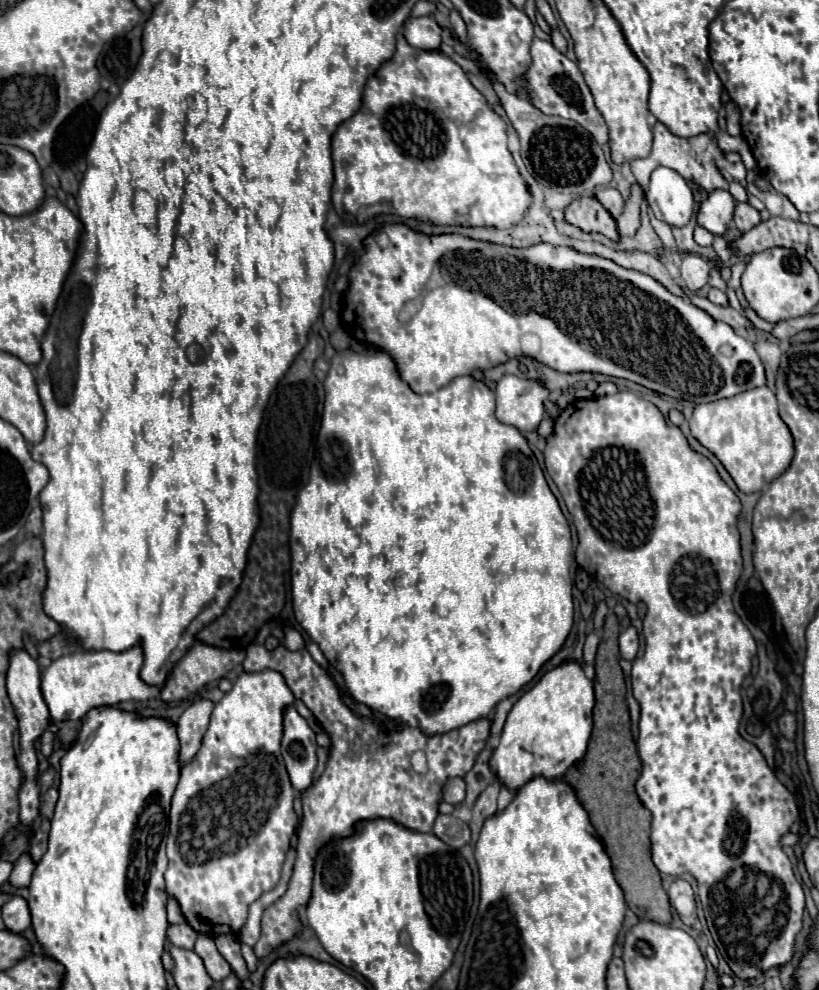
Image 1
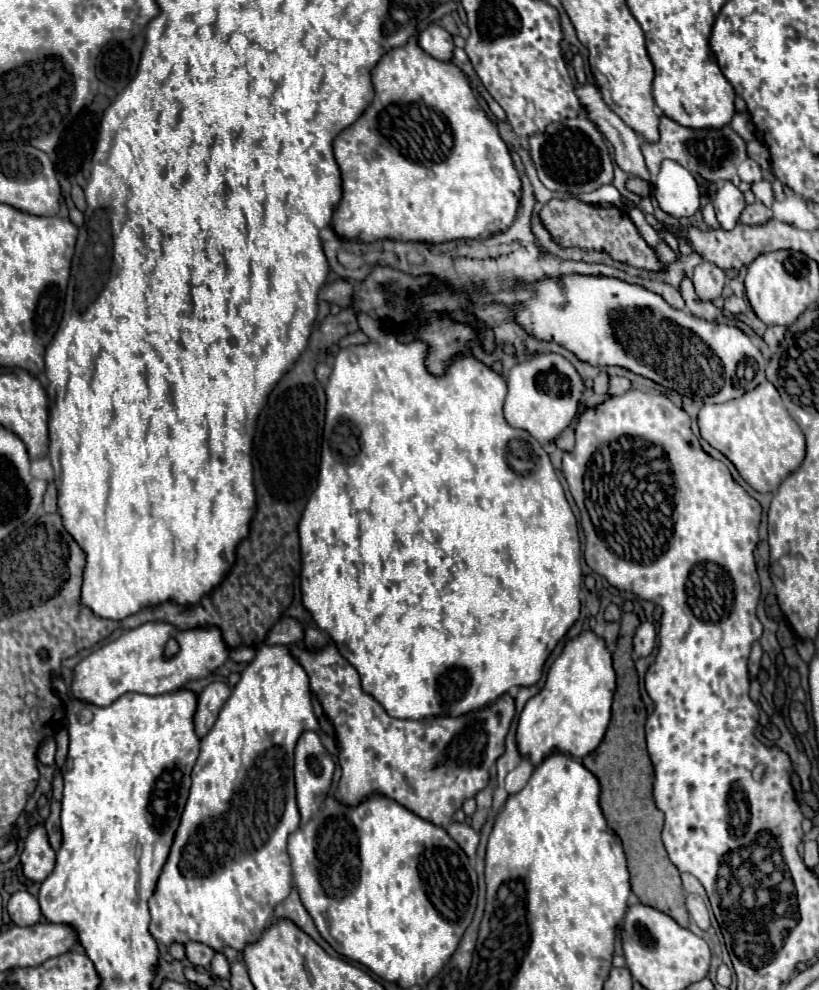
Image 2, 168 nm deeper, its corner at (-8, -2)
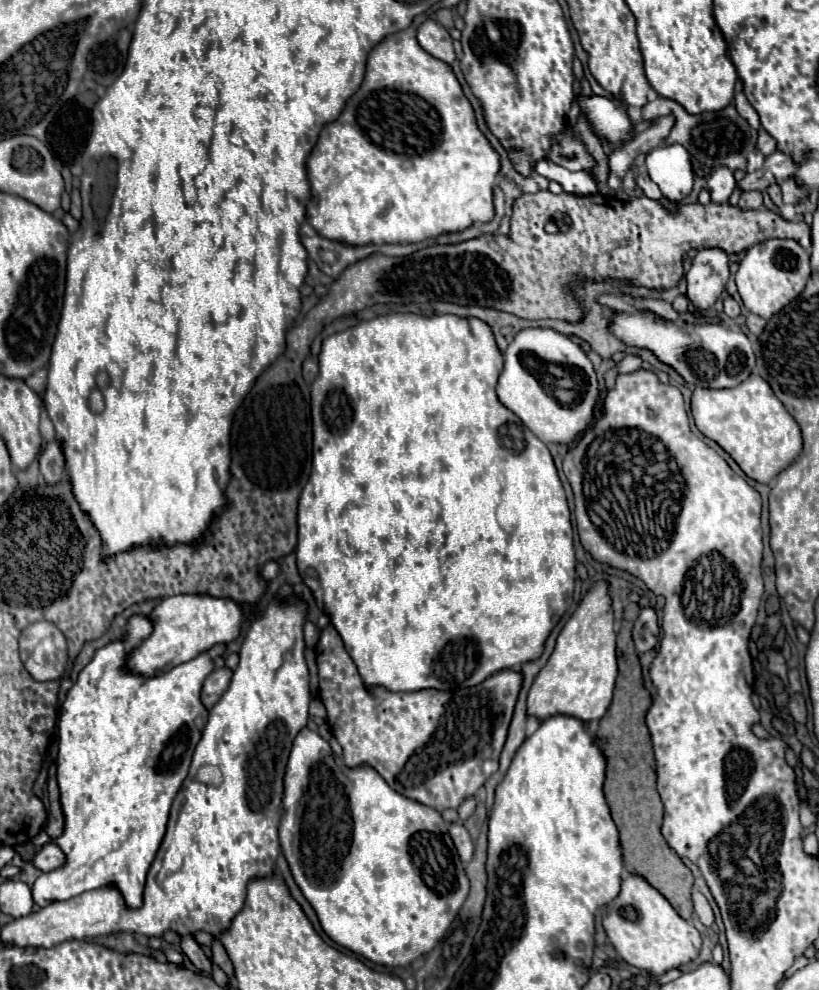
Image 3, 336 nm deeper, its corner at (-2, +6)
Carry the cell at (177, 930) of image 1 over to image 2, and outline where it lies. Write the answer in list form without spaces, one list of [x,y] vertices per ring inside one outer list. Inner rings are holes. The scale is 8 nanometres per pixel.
[[[186,942],[186,958],[194,964],[194,966],[200,966],[204,970],[210,968],[210,962],[214,958],[214,950],[210,946],[204,946],[200,942]]]

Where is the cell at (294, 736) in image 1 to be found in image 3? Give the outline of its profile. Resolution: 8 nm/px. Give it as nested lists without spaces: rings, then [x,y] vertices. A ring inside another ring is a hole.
[[[302,728],[298,732],[298,736],[294,738],[294,744],[292,744],[292,752],[290,752],[288,766],[286,766],[286,776],[284,776],[284,816],[282,816],[282,822],[280,822],[278,830],[280,830],[282,854],[284,854],[284,858],[290,866],[290,872],[292,872],[296,884],[300,886],[304,898],[314,908],[322,930],[336,944],[352,950],[354,954],[360,954],[360,956],[368,958],[374,964],[380,964],[380,966],[410,966],[414,960],[418,960],[426,952],[434,950],[434,946],[442,940],[442,936],[446,934],[446,930],[454,922],[458,910],[462,908],[462,902],[466,900],[470,882],[468,882],[468,876],[464,872],[464,866],[458,858],[458,852],[452,844],[452,838],[446,830],[446,822],[442,820],[442,816],[434,808],[422,806],[420,802],[414,802],[414,800],[394,792],[374,768],[370,768],[370,766],[346,768],[342,762],[338,762],[334,758],[334,754],[330,750],[330,744],[326,740],[322,740],[318,736],[318,732],[312,732],[310,728]]]

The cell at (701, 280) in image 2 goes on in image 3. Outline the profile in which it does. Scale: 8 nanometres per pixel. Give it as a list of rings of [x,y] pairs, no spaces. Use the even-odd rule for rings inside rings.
[[[698,250],[692,268],[686,272],[690,302],[700,310],[708,310],[720,298],[728,276],[728,254],[724,250]]]

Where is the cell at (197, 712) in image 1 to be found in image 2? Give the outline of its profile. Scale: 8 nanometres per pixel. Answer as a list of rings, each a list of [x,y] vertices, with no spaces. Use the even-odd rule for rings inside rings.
[[[212,682],[200,694],[198,710],[196,710],[196,716],[194,716],[196,734],[200,738],[204,738],[208,734],[208,730],[214,726],[216,714],[220,712],[222,704],[228,700],[228,694],[230,694],[230,686],[226,682]]]

